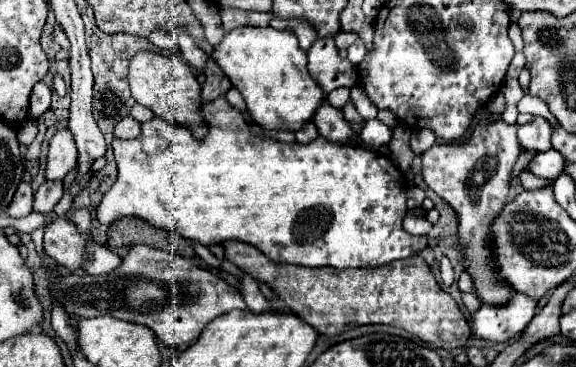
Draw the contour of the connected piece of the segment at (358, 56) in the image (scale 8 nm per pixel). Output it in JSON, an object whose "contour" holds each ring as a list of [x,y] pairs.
{"contour":[[[356,39],[350,47],[348,47],[348,59],[352,61],[352,65],[358,65],[362,61],[362,57],[366,55],[366,47],[362,39]]]}

